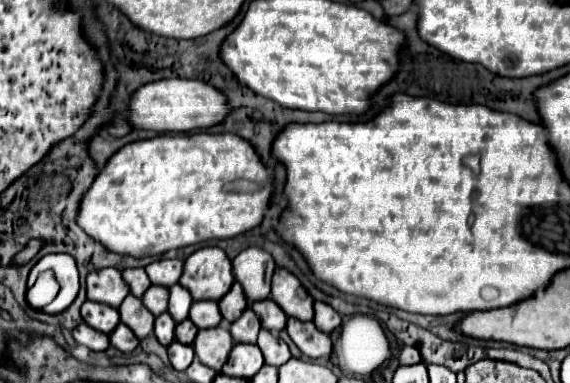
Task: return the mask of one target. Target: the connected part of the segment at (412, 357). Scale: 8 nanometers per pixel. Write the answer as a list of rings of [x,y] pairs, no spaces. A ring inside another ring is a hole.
[[[405,347],[405,349],[401,351],[399,361],[401,361],[401,365],[417,365],[417,363],[421,363],[423,359],[421,359],[421,355],[419,355],[419,351],[417,351],[415,347]]]

